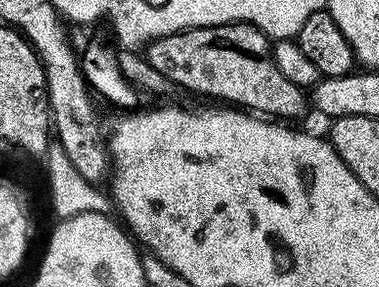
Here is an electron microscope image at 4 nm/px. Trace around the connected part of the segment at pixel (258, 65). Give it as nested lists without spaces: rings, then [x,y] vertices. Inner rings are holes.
[[[215,24],[214,26],[202,26],[201,28],[185,28],[182,32],[175,32],[169,36],[163,36],[157,40],[152,41],[151,44],[147,45],[146,58],[150,62],[150,66],[154,66],[154,70],[158,70],[158,74],[166,74],[170,78],[170,82],[177,89],[185,88],[188,92],[197,92],[200,96],[213,96],[213,101],[216,102],[227,102],[232,106],[239,106],[244,110],[251,110],[256,114],[263,114],[268,118],[275,118],[280,122],[296,122],[300,115],[304,111],[309,111],[310,100],[306,95],[305,89],[299,88],[294,82],[290,82],[290,78],[285,78],[282,74],[282,70],[278,70],[276,60],[272,57],[272,49],[274,47],[273,41],[270,37],[265,34],[262,30],[258,30],[252,24]]]

